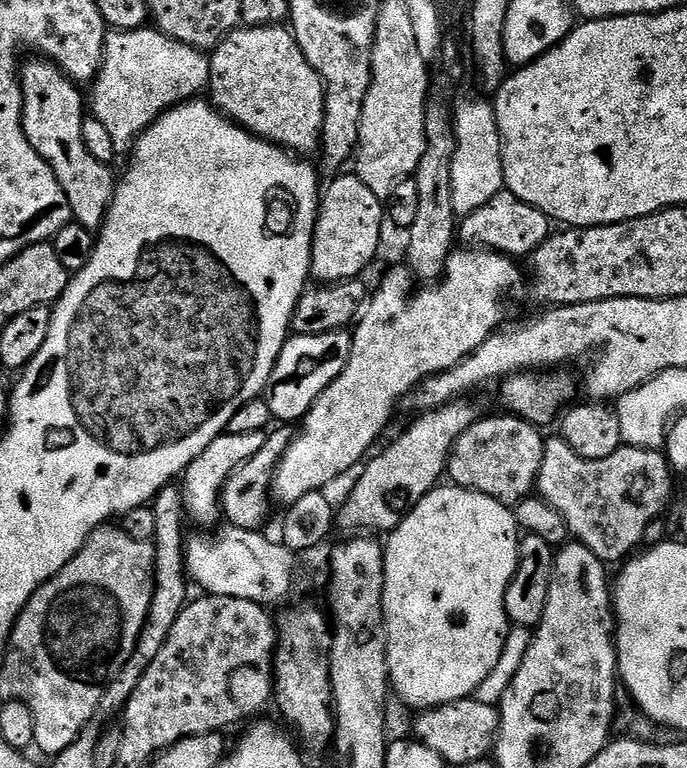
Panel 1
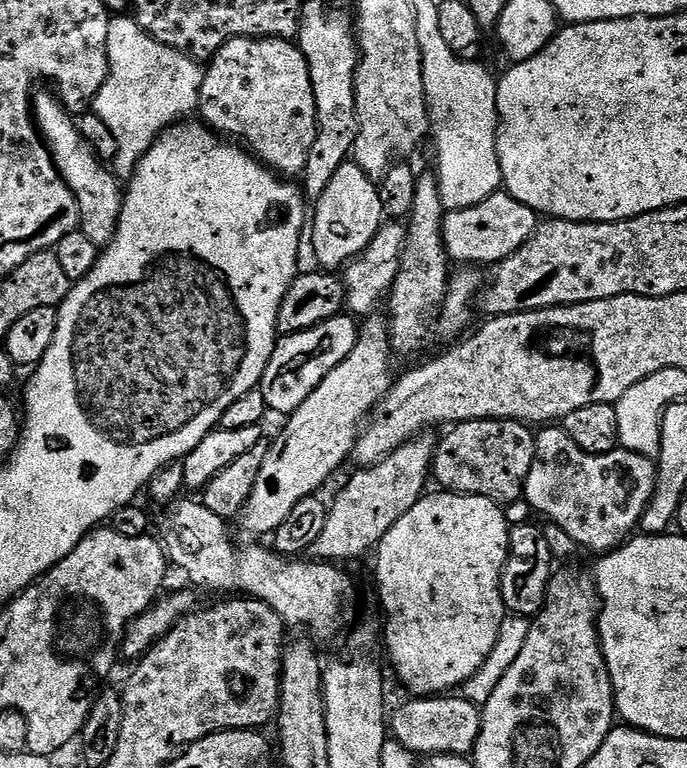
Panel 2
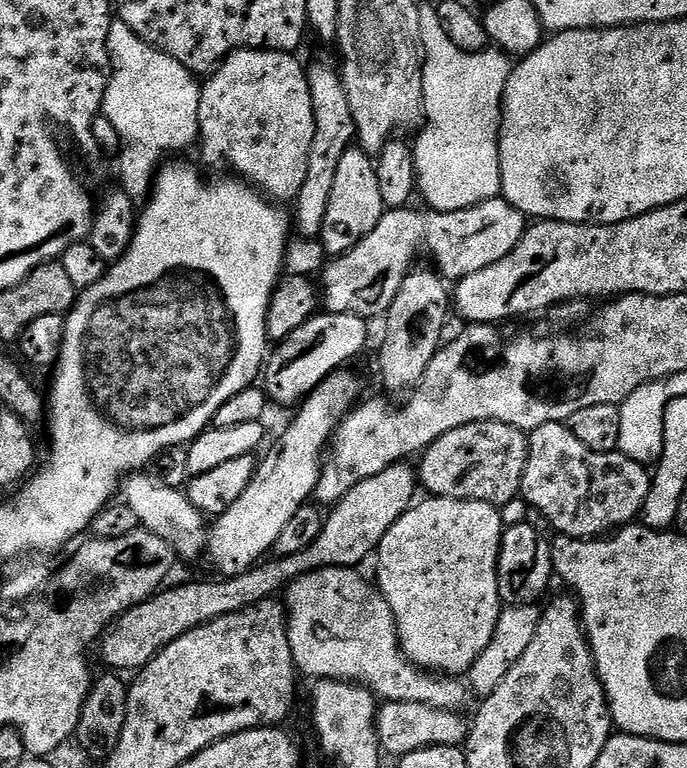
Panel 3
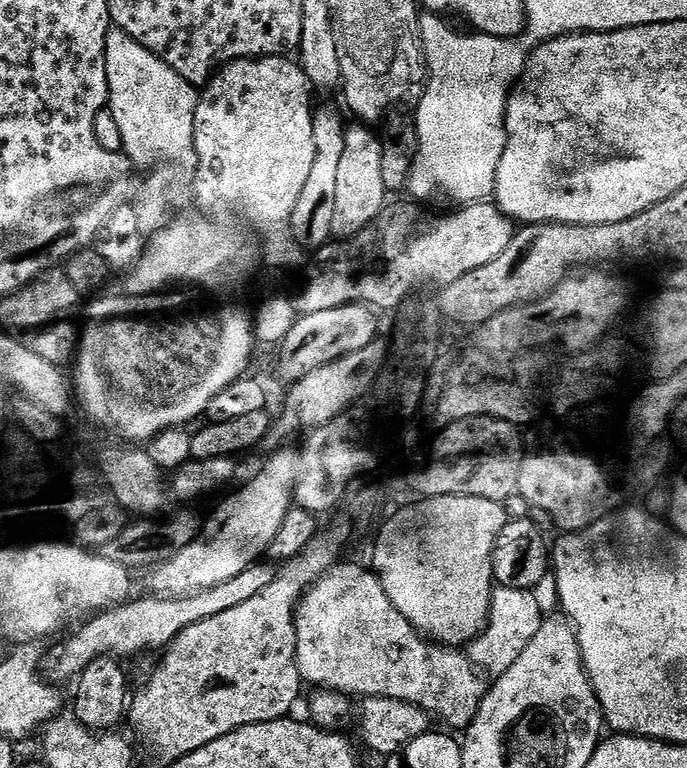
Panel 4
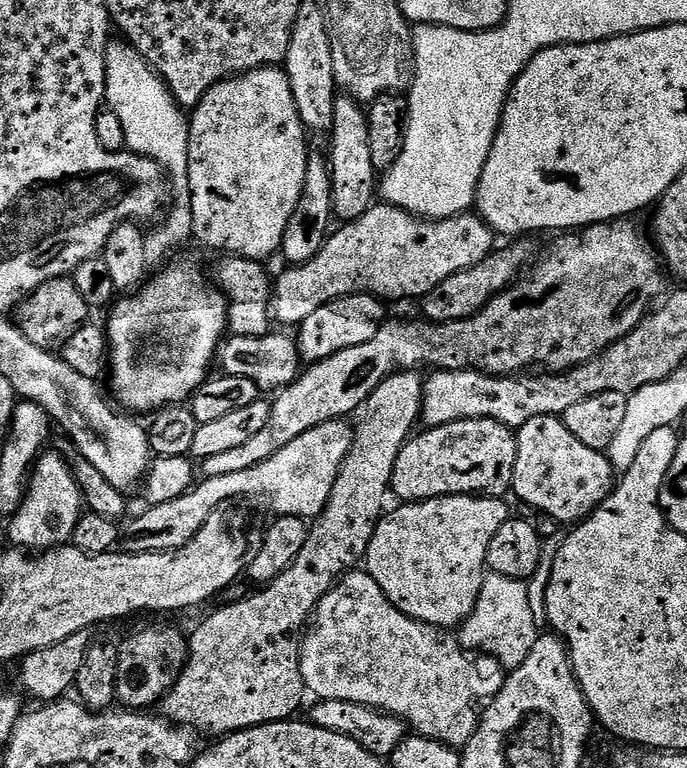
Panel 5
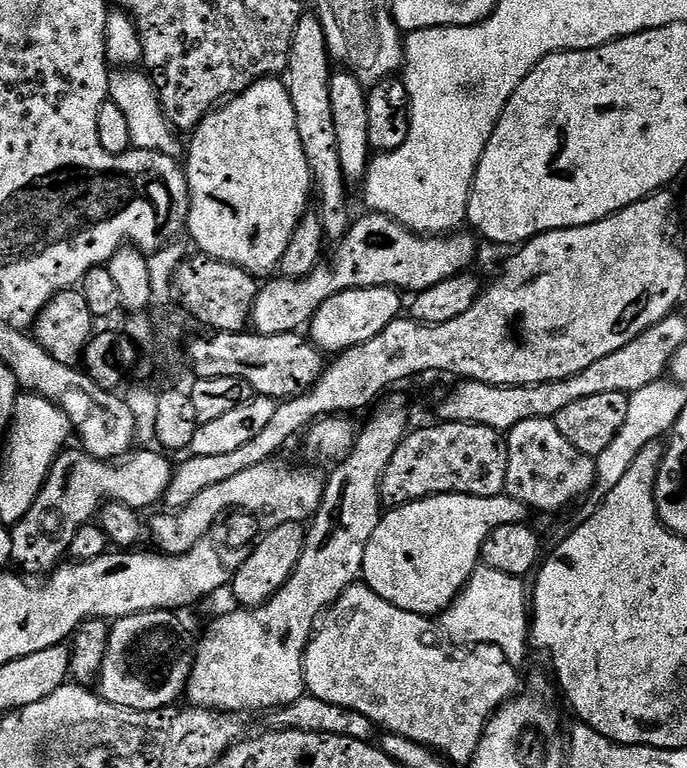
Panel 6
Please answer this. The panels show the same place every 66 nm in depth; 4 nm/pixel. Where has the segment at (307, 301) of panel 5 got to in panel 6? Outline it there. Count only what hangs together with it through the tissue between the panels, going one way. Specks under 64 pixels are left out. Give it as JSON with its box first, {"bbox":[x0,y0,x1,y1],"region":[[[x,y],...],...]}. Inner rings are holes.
{"bbox":[250,211,477,335],"region":[[[369,211],[367,215],[361,220],[360,217],[353,219],[352,227],[337,245],[338,252],[330,264],[321,262],[310,275],[303,276],[301,280],[269,279],[269,284],[259,289],[254,296],[250,319],[251,327],[259,335],[300,332],[303,324],[304,327],[311,325],[318,306],[342,290],[386,286],[404,294],[415,294],[430,290],[430,286],[438,286],[438,282],[446,282],[446,278],[459,276],[473,267],[471,264],[476,256],[477,237],[471,231],[421,234],[410,231],[406,225],[380,212]]]}

